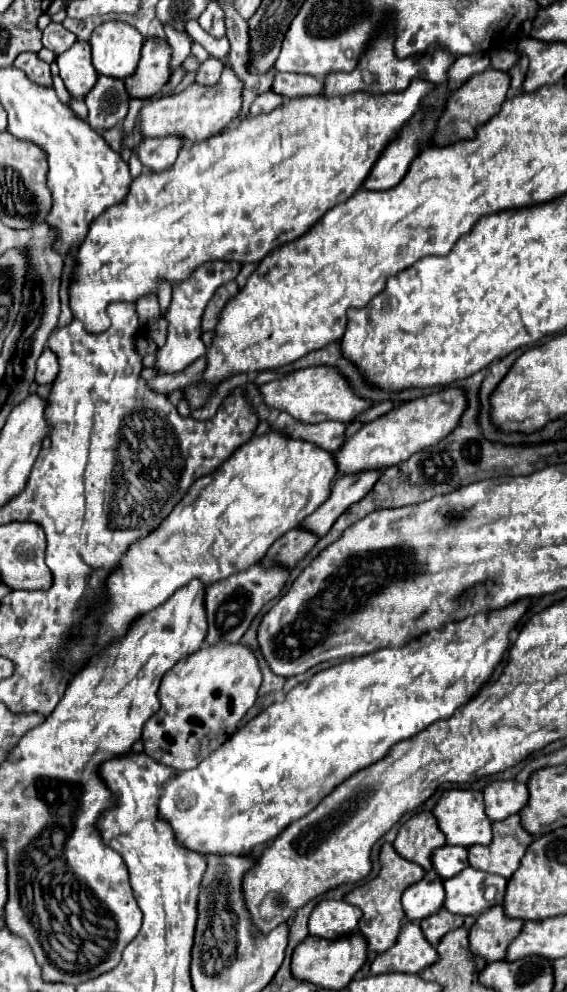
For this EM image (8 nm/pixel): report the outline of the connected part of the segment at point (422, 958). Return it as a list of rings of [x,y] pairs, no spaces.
[[[403,922],[401,934],[393,948],[379,954],[371,964],[371,974],[407,972],[417,974],[439,960],[437,950],[425,940],[417,922]]]

